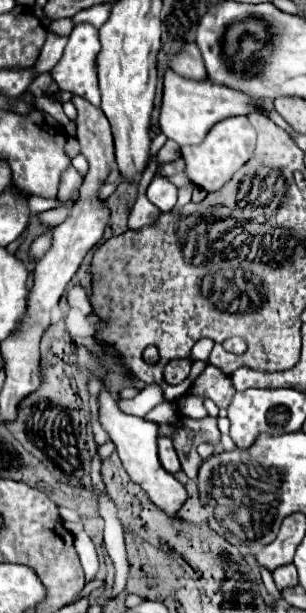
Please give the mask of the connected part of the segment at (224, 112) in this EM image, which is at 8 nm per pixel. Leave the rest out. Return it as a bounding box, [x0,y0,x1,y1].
[160,70,260,146]

